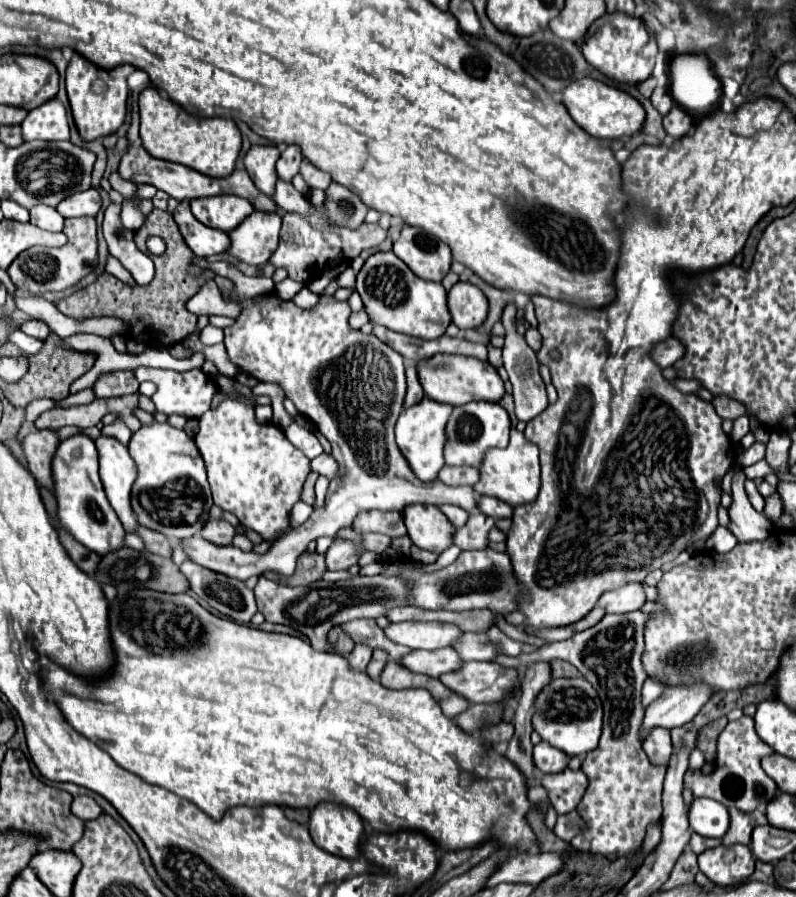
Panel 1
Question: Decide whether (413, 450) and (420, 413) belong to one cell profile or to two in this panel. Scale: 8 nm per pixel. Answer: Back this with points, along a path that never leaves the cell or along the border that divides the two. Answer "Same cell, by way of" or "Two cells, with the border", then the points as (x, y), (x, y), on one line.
Same cell, by way of (420, 432)

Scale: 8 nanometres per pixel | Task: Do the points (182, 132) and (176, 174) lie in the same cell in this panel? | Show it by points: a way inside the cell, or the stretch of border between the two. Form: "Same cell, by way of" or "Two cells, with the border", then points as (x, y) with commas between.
Two cells, with the border (142, 144), (152, 157), (181, 163), (186, 167), (190, 167), (190, 169), (195, 169), (204, 175), (208, 175), (208, 177), (228, 177), (235, 170)

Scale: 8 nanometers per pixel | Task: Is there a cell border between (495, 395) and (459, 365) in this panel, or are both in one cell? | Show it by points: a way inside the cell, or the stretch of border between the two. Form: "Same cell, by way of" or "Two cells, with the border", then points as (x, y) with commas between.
Same cell, by way of (485, 391)

